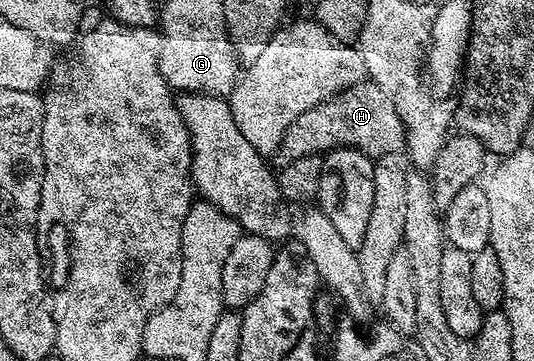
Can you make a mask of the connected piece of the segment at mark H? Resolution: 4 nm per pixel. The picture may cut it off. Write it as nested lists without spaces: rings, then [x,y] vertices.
[[[365,79],[354,87],[335,95],[328,102],[313,106],[296,117],[288,127],[284,140],[273,156],[275,168],[281,169],[290,162],[312,155],[322,155],[341,147],[364,152],[373,159],[391,154],[389,143],[392,139],[389,129],[397,128],[399,122],[395,103],[379,85]]]

